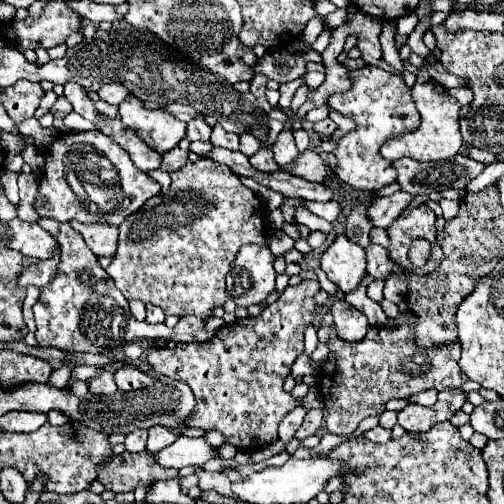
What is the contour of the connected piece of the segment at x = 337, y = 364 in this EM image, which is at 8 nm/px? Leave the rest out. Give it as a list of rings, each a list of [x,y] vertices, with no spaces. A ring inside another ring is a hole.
[[[331,325],[329,340],[329,358],[320,371],[321,392],[325,396],[327,408],[327,430],[331,434],[349,436],[355,432],[357,424],[367,416],[381,416],[385,412],[385,404],[391,398],[409,398],[411,394],[423,390],[443,390],[447,386],[463,386],[469,378],[459,368],[461,344],[459,340],[447,342],[447,366],[443,358],[437,358],[435,350],[419,348],[415,342],[415,334],[407,326],[397,328],[369,328],[367,336],[359,344],[343,344],[337,338],[335,325]],[[447,368],[447,380],[443,380]]]

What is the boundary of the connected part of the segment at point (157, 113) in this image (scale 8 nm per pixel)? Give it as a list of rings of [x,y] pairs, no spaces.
[[[129,94],[119,104],[119,118],[121,122],[135,130],[135,134],[157,152],[165,154],[167,150],[175,148],[181,138],[185,138],[187,124],[177,120],[165,110],[149,110],[143,106],[139,98]]]

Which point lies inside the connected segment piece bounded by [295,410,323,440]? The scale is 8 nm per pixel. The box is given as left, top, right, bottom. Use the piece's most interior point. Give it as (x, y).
(313, 420)

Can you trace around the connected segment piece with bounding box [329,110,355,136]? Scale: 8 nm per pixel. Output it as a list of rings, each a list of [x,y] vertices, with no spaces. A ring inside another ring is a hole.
[[[331,110],[329,118],[331,118],[331,120],[337,124],[337,132],[335,132],[333,136],[343,136],[345,132],[349,132],[355,127],[354,121],[345,116],[341,116],[341,114],[339,114],[339,112],[335,112],[335,110]]]

